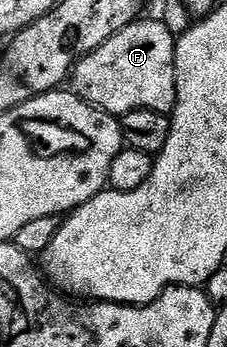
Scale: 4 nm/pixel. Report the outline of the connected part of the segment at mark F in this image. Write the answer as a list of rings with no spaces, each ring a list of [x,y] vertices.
[[[158,18],[136,19],[76,62],[73,68],[75,94],[116,117],[137,109],[153,109],[170,116],[175,110],[176,38]]]

